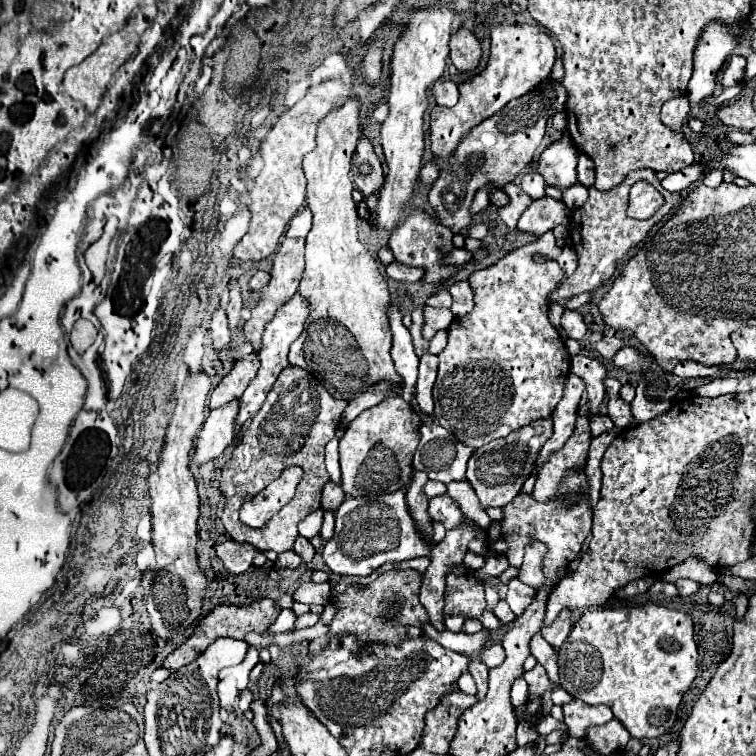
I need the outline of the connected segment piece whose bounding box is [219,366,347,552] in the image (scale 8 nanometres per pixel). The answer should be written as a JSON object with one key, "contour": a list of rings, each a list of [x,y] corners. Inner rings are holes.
{"contour":[[[287,366],[281,372],[277,384],[273,384],[261,410],[247,424],[239,446],[233,450],[221,472],[219,488],[227,496],[221,520],[231,538],[239,542],[249,542],[259,550],[285,552],[293,548],[293,542],[299,536],[297,524],[305,516],[321,508],[321,488],[325,486],[325,482],[329,482],[329,474],[323,462],[325,444],[335,436],[335,428],[339,426],[345,406],[347,402],[333,398],[313,374],[293,366]],[[291,464],[301,466],[305,472],[301,478],[301,488],[297,488],[295,492],[295,498],[285,504],[263,528],[247,528],[245,524],[241,524],[241,504],[259,494],[265,484],[273,482],[273,478],[277,478],[279,472]]]}

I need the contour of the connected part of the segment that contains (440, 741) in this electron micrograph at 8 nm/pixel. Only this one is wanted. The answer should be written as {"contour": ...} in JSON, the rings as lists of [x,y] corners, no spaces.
{"contour":[[[451,692],[441,698],[441,704],[427,712],[425,732],[421,738],[421,748],[433,754],[447,754],[453,736],[457,734],[457,722],[461,714],[475,704],[473,696],[463,692]]]}

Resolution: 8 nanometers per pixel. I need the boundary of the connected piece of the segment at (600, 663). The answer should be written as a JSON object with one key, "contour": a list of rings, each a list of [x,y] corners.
{"contour":[[[643,604],[633,608],[601,608],[585,612],[573,626],[559,652],[559,684],[573,698],[611,708],[615,718],[633,738],[659,738],[677,720],[683,694],[697,676],[697,644],[693,640],[693,620],[689,614],[665,606]]]}

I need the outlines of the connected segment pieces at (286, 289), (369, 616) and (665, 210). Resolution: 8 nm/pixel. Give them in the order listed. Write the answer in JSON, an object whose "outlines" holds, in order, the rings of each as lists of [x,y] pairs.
{"outlines":[[[[285,236],[281,242],[281,248],[277,250],[275,258],[273,258],[273,268],[271,268],[271,282],[267,284],[259,304],[251,310],[251,320],[245,322],[245,338],[247,342],[253,346],[253,350],[259,350],[261,344],[261,334],[263,328],[269,320],[273,320],[277,308],[281,308],[299,288],[299,280],[303,276],[303,268],[305,268],[305,260],[303,260],[303,252],[305,252],[305,240],[303,238],[289,238]]],[[[389,570],[379,574],[375,582],[363,586],[363,590],[349,586],[345,592],[337,594],[331,600],[331,604],[337,606],[331,628],[325,636],[309,642],[309,656],[317,656],[317,652],[321,652],[321,648],[325,648],[325,644],[333,636],[343,634],[357,636],[359,644],[389,644],[389,646],[401,644],[401,640],[409,636],[409,628],[423,628],[423,624],[431,622],[429,614],[419,602],[421,580],[423,574],[417,570]]],[[[645,168],[645,170],[637,170],[637,172],[631,172],[629,178],[625,178],[625,184],[619,184],[617,188],[609,190],[609,192],[601,192],[597,188],[589,188],[589,198],[583,206],[575,208],[573,214],[571,214],[571,222],[569,222],[569,234],[571,234],[571,240],[573,240],[573,248],[577,252],[577,258],[579,258],[579,266],[575,270],[573,276],[567,276],[563,280],[563,284],[553,292],[549,294],[549,302],[565,302],[573,296],[581,294],[581,292],[593,292],[595,288],[601,286],[601,282],[607,282],[615,268],[617,268],[617,262],[627,256],[631,252],[633,246],[637,246],[641,240],[647,238],[649,230],[661,222],[665,216],[671,214],[671,210],[681,204],[681,192],[669,192],[669,190],[663,190],[661,194],[665,196],[665,206],[649,220],[641,222],[641,220],[633,220],[633,218],[627,218],[627,204],[629,204],[629,188],[637,182],[637,180],[649,180],[651,184],[657,184],[661,182],[657,178],[657,172]]]]}

